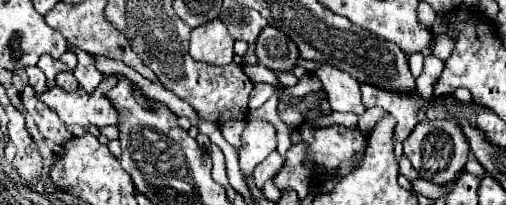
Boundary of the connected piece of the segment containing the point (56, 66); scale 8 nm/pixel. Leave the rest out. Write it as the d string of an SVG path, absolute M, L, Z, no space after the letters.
M50 54L40 56L40 60L38 60L38 68L46 74L46 78L48 78L48 86L54 86L54 78L56 78L58 72L72 72L72 68L68 68L68 66L62 64L60 60L54 60Z

